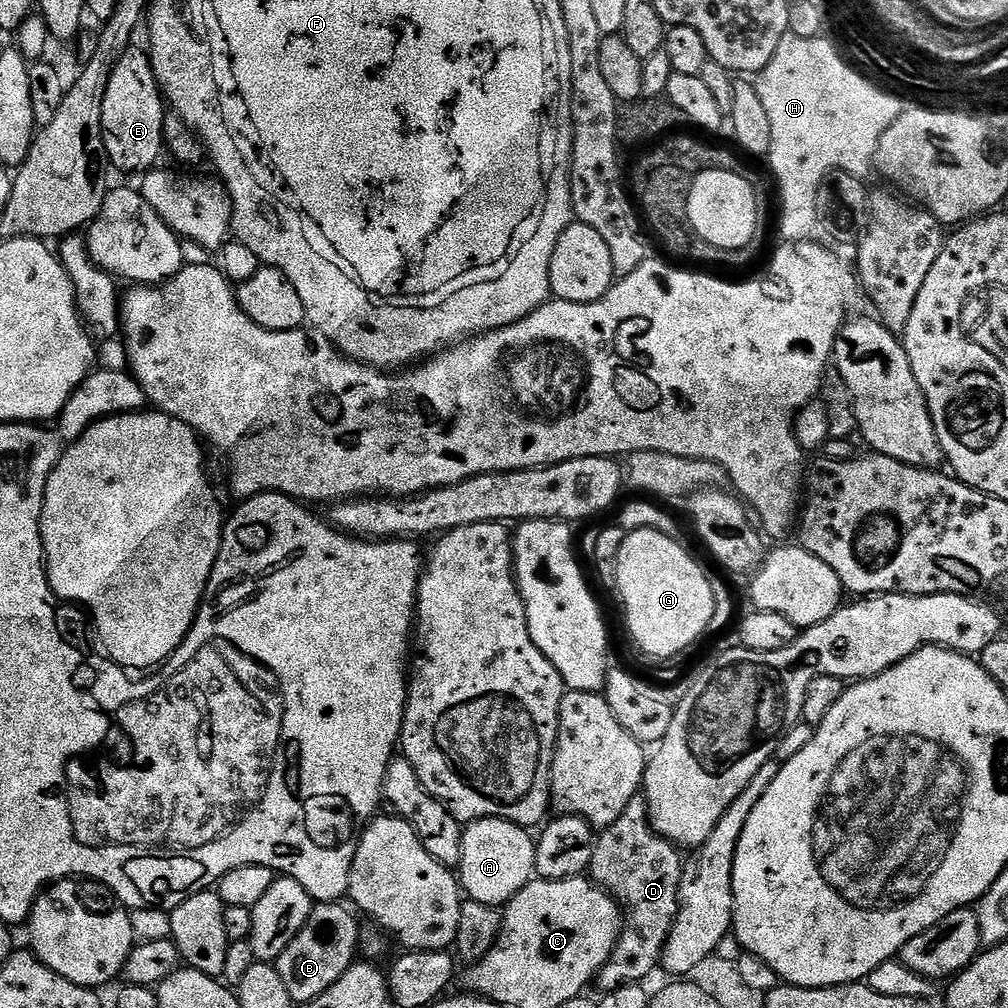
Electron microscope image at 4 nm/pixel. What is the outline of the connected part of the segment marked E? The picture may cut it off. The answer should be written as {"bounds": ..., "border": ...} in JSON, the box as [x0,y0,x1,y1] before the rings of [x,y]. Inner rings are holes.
{"bounds":[102,46,166,174],"border":[[[133,46],[122,54],[110,83],[106,86],[106,98],[102,100],[102,126],[104,127],[104,145],[108,151],[108,163],[113,169],[121,168],[124,172],[144,174],[161,163],[160,155],[165,155],[164,117],[166,115],[166,97],[160,90],[160,84],[152,69],[152,57],[139,46]]]}

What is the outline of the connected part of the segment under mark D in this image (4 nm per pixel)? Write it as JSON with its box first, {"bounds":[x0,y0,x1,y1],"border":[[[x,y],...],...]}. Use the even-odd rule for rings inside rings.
{"bounds":[590,794,685,993],"border":[[[640,794],[630,798],[618,822],[599,833],[590,869],[591,879],[622,902],[626,913],[626,923],[616,949],[594,981],[601,993],[639,984],[646,974],[661,967],[664,947],[680,913],[682,885],[685,883],[680,856],[681,849],[652,828],[648,820],[648,801]]]}

